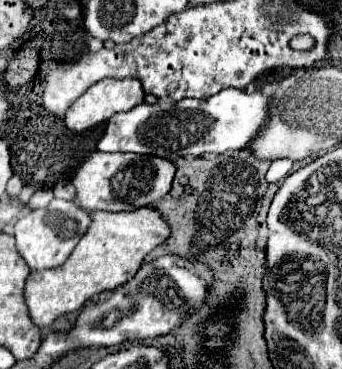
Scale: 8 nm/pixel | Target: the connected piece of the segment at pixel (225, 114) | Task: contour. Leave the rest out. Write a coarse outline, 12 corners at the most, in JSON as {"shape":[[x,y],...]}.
{"shape":[[269,96],[209,100],[115,114],[101,152],[175,160],[241,150]]}

